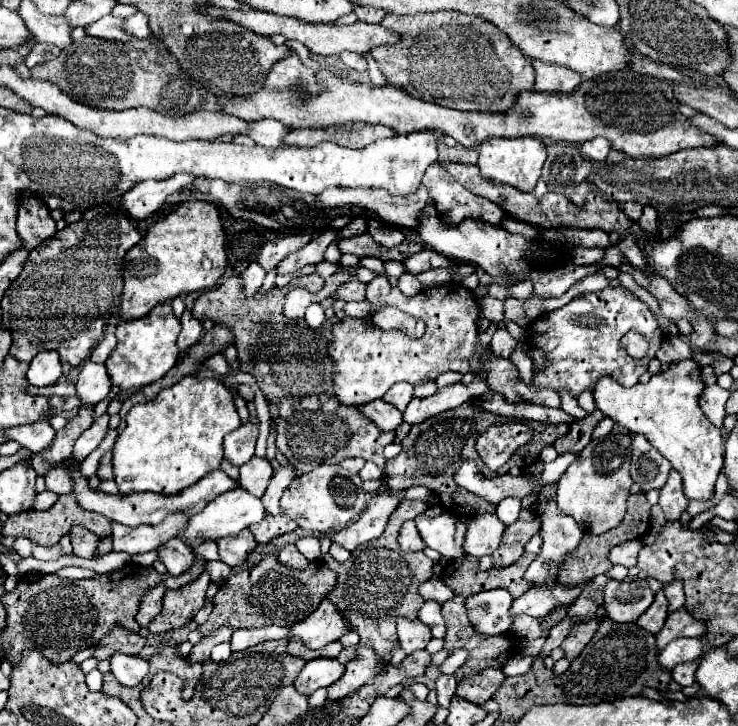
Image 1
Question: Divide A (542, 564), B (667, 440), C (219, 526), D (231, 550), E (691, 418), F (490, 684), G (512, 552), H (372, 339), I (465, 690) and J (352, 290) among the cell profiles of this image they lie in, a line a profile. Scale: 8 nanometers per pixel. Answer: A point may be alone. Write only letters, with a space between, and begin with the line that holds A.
A
B E
C
D
F I
G
H
J

